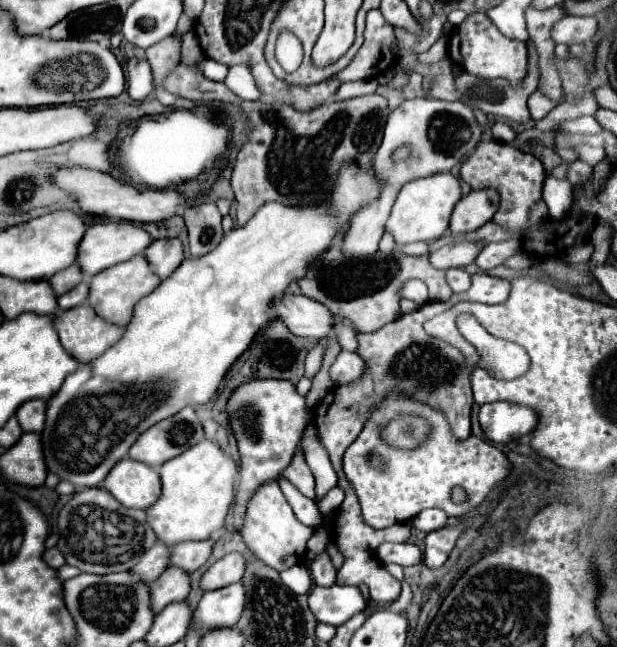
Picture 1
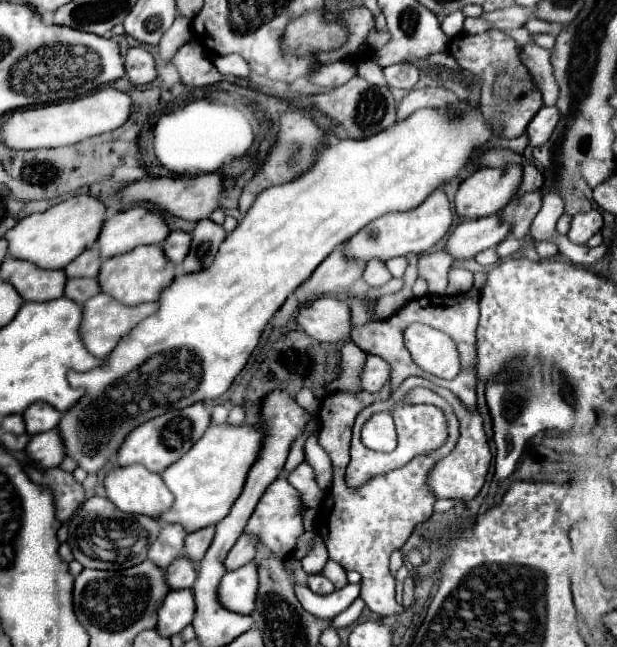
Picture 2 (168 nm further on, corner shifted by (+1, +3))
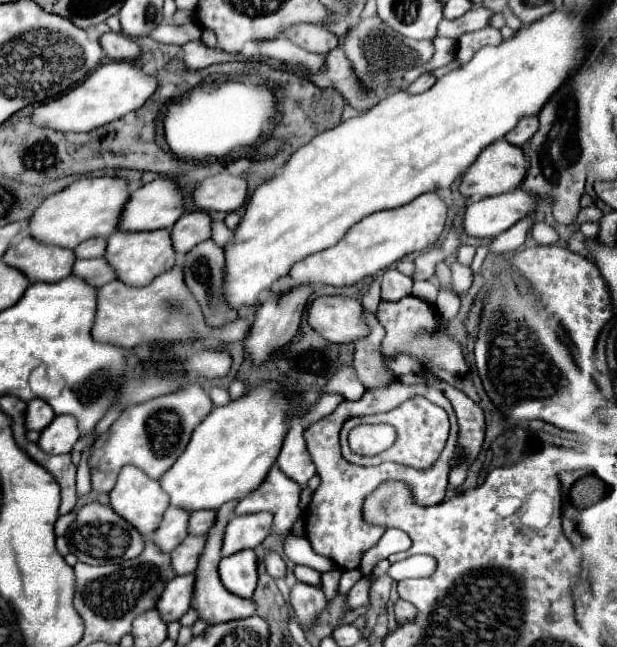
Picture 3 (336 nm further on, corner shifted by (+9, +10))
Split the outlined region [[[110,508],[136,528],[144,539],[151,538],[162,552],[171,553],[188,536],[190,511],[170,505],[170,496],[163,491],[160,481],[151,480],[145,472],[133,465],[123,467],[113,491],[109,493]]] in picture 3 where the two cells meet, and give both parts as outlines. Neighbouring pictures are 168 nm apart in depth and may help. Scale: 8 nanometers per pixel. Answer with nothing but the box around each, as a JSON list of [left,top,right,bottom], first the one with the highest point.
[[109,465,170,539],[151,505,190,552]]

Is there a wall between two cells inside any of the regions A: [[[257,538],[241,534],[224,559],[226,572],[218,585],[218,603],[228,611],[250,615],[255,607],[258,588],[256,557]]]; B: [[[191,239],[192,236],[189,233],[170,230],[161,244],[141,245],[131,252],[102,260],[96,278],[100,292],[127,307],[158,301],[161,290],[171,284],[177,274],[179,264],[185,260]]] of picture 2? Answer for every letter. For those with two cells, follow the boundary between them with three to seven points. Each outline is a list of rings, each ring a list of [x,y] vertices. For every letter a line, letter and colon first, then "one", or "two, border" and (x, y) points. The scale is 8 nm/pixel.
A: two, border (253, 562), (250, 561), (235, 570), (226, 572)
B: two, border (161, 244), (160, 247), (164, 255), (177, 267)

